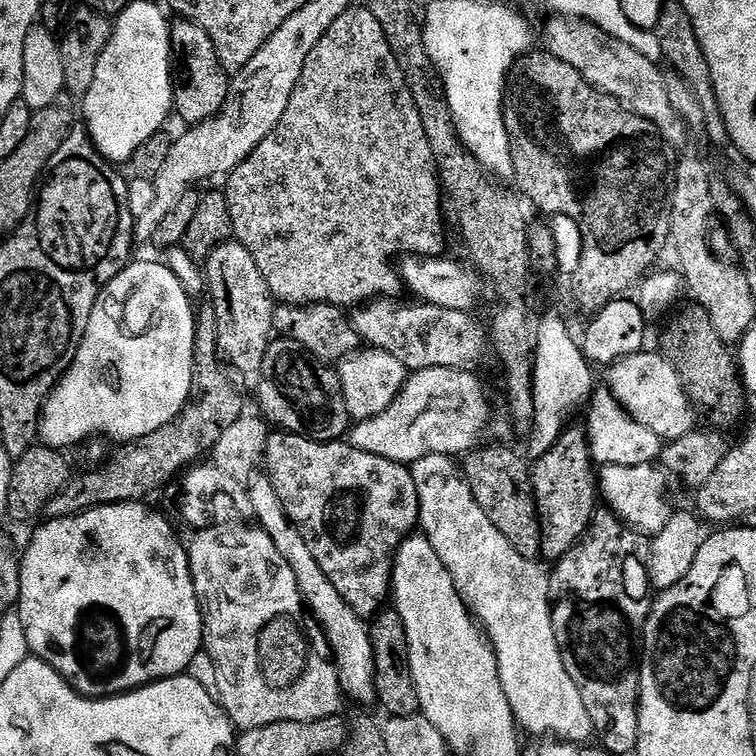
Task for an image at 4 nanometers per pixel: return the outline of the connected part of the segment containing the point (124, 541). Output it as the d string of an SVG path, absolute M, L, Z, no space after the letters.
M133 502L130 504L103 504L97 508L89 508L86 512L79 512L77 516L63 516L60 520L48 520L44 525L37 530L32 536L32 541L28 544L28 549L23 549L22 559L20 561L20 578L21 578L21 592L18 601L18 611L25 624L25 640L27 640L27 651L33 657L46 661L56 671L60 677L68 681L76 691L82 693L84 696L91 696L93 698L103 698L105 696L123 696L125 692L134 692L138 688L145 688L148 684L155 684L157 680L168 680L171 676L178 676L189 671L188 668L192 664L192 659L196 655L201 655L202 645L204 643L204 613L201 609L196 591L194 590L194 582L192 581L192 571L188 565L188 551L184 544L180 545L180 540L176 537L174 529L168 525L168 520L164 516L159 516L152 508L147 508L147 503Z

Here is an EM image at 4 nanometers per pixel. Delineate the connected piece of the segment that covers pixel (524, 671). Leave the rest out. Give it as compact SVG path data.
M426 456L411 465L414 486L418 486L420 499L420 523L423 535L433 544L441 556L446 570L453 576L454 586L460 592L464 603L471 609L480 628L487 633L496 652L502 690L509 699L516 722L526 733L552 737L557 741L569 741L576 746L583 745L594 736L592 719L586 702L580 700L578 686L562 662L558 650L558 638L554 638L552 606L548 600L549 573L536 565L535 559L518 554L516 547L498 530L491 516L474 498L467 480L458 471L458 464L450 456Z

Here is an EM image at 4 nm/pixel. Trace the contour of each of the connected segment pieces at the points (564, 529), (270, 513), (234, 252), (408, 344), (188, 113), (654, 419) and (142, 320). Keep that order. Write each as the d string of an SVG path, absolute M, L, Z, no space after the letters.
M575 426L569 427L560 438L557 440L557 444L554 445L552 449L546 455L535 461L534 467L531 469L532 474L532 493L536 499L536 506L540 513L540 556L543 559L550 560L549 562L557 562L564 555L567 554L577 543L579 543L583 537L584 533L588 531L589 525L592 523L594 515L594 507L592 508L592 500L588 496L597 495L598 492L598 476L595 472L592 473L592 468L594 469L594 461L592 459L592 452L588 449L588 434L583 427L575 428Z
M257 475L255 479L247 485L247 489L250 494L250 502L254 502L254 510L259 527L273 539L277 550L286 558L286 562L290 562L290 570L294 570L294 578L298 582L300 593L304 596L307 611L311 613L311 615L312 612L316 615L316 620L320 623L320 628L324 631L324 636L328 639L329 646L332 647L332 656L336 659L336 672L334 668L334 676L340 679L340 684L344 687L345 694L360 703L357 705L364 706L367 700L375 701L377 699L375 685L377 653L374 651L372 633L369 625L366 623L365 617L358 615L357 612L345 602L342 594L338 594L334 582L330 582L330 578L326 578L326 574L322 574L322 566L318 566L318 562L314 562L314 554L310 554L310 546L300 544L302 534L296 536L296 532L292 532L292 528L288 528L288 520L284 520L284 512L280 512L280 504L276 503L277 496L274 495L274 486L267 475Z
M227 242L220 244L213 250L206 261L206 292L212 295L212 308L216 311L216 348L224 355L224 360L237 372L235 375L241 381L245 380L251 386L256 386L263 378L263 368L266 362L268 348L274 339L274 318L276 317L277 305L268 288L266 278L262 270L258 270L258 262L239 242Z
M377 298L351 313L352 327L365 345L394 354L412 372L424 368L442 366L443 368L471 369L490 348L490 336L475 320L471 311L442 309L436 305L412 302L405 308L396 308L397 301L392 298Z
M176 18L170 24L172 30L172 55L174 57L174 76L178 83L174 88L174 112L185 120L185 125L206 123L218 116L228 98L229 73L220 64L214 42L202 26L193 20Z
M643 350L612 363L605 371L606 386L627 412L646 426L664 442L682 438L695 429L697 411L680 390L676 374L672 368L656 357L653 350Z
M140 260L129 263L124 267L116 278L103 291L103 295L97 304L92 306L92 314L88 317L88 329L84 335L84 340L79 348L75 349L74 359L68 365L68 372L56 383L56 388L49 392L48 399L43 404L43 416L40 419L39 439L47 447L57 450L69 450L75 444L80 444L83 440L88 440L91 436L113 436L119 442L131 442L142 438L146 434L154 434L162 426L166 426L173 418L179 414L184 405L188 403L189 396L192 395L192 367L196 364L196 312L192 309L193 297L189 296L182 282L171 272L167 263L155 264L152 260Z

